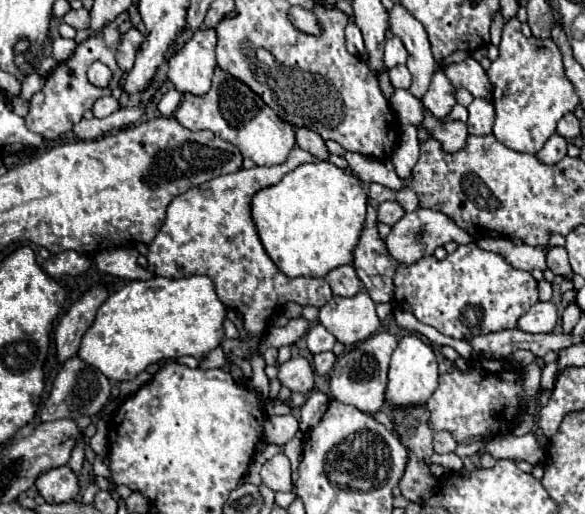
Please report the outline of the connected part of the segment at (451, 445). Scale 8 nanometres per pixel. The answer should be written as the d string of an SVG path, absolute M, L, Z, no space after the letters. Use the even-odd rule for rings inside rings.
M435 432L433 446L435 446L437 454L449 454L457 448L457 442L453 440L453 436L449 432Z

